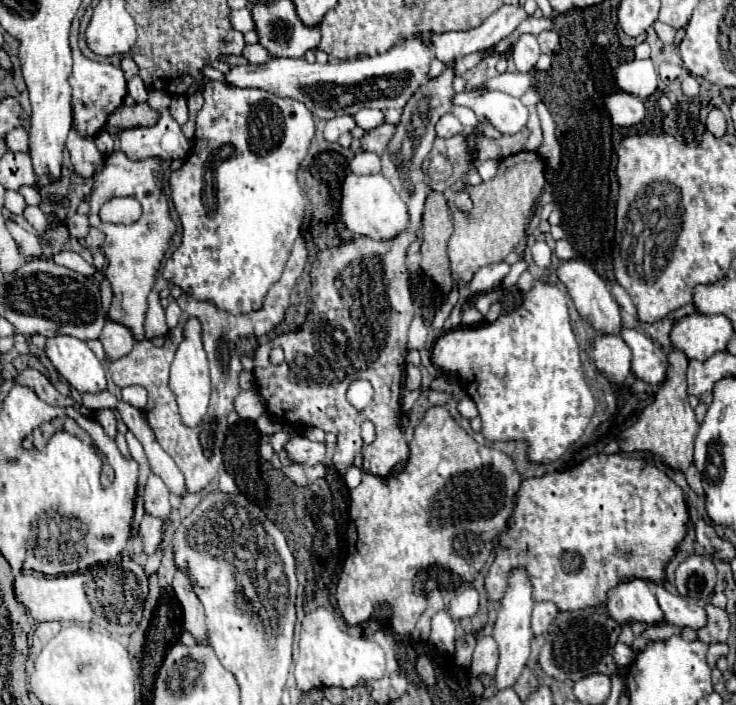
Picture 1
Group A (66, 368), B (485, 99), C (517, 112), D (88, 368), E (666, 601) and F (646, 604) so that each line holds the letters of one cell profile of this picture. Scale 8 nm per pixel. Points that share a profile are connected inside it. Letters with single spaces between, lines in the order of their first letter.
A D
B C
E
F

